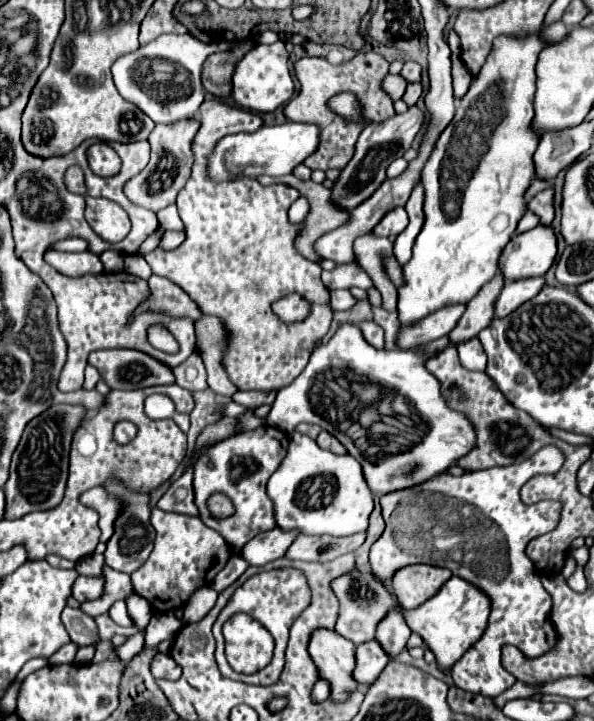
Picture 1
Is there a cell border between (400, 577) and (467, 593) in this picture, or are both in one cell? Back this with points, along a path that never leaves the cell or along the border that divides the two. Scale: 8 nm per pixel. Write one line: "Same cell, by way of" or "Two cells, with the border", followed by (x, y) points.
Two cells, with the border (414, 609), (434, 598), (435, 594), (438, 594), (439, 590), (445, 585), (445, 582), (454, 575)

